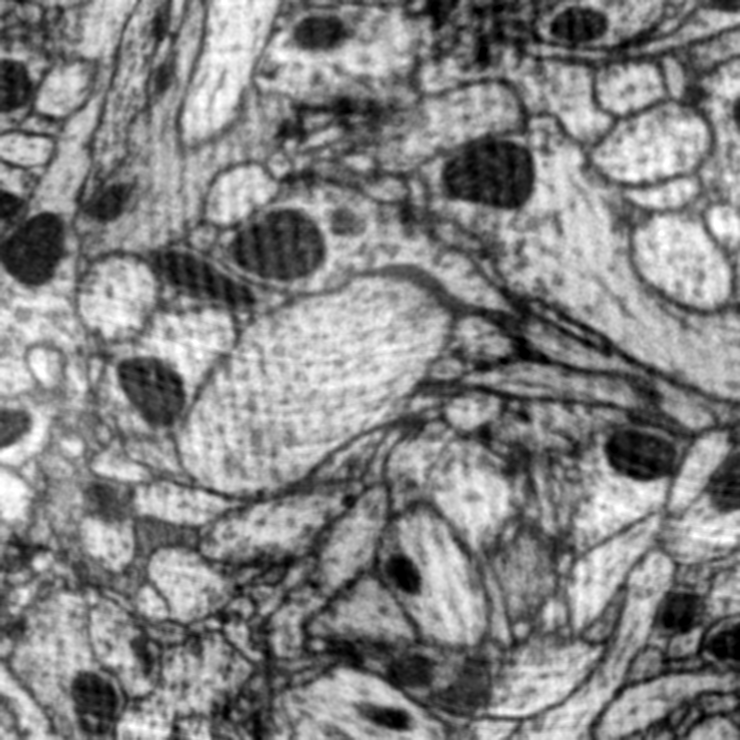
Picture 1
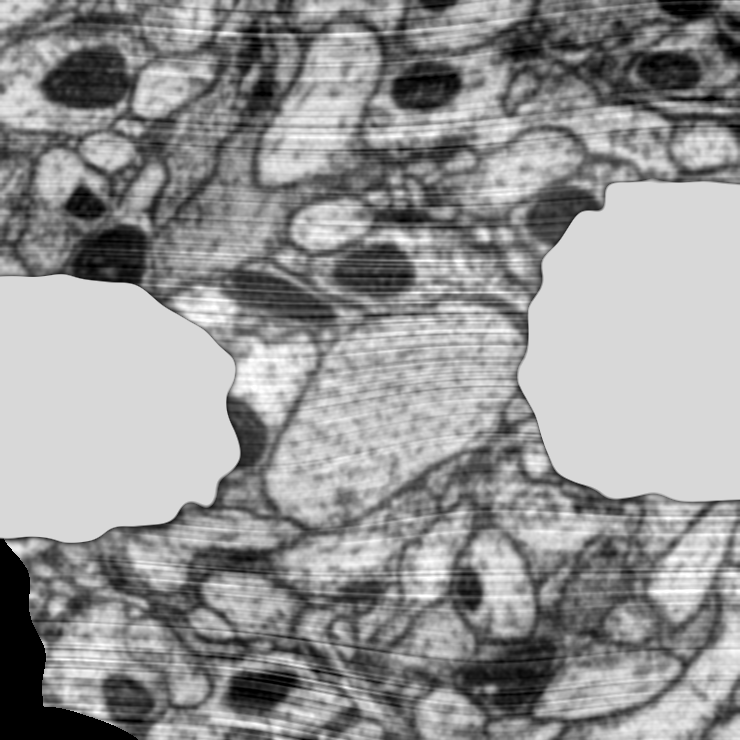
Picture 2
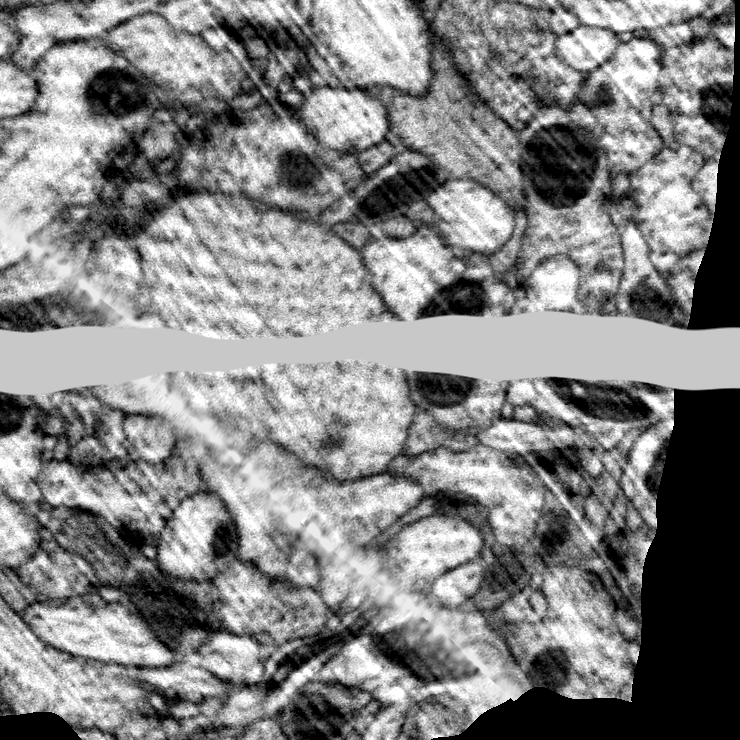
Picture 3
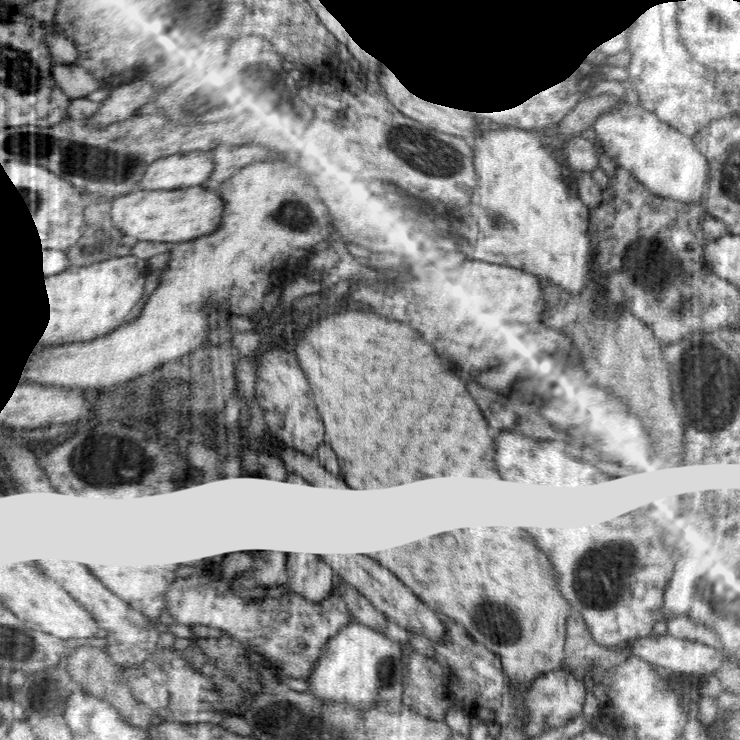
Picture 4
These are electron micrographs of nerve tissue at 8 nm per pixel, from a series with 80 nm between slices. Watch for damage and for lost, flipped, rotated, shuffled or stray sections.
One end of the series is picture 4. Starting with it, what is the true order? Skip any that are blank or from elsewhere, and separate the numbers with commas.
4, 3, 2, 1

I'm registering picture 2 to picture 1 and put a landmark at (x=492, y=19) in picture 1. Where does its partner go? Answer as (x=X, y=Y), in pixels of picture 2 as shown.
(x=567, y=62)

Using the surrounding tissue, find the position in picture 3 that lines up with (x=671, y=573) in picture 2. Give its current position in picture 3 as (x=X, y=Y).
(x=19, y=532)

